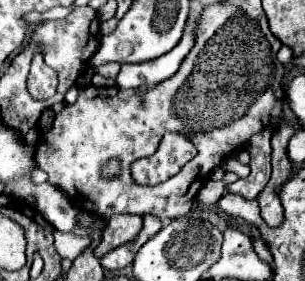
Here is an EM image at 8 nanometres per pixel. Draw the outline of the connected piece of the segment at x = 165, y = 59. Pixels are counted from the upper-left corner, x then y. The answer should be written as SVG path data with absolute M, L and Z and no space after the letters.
M190 17L180 43L172 51L168 51L166 55L162 55L150 63L122 65L118 79L116 79L116 85L122 89L136 89L140 85L154 87L154 85L166 81L168 77L172 77L178 71L182 59L188 55L188 51L194 45L194 27L196 27L196 19Z

